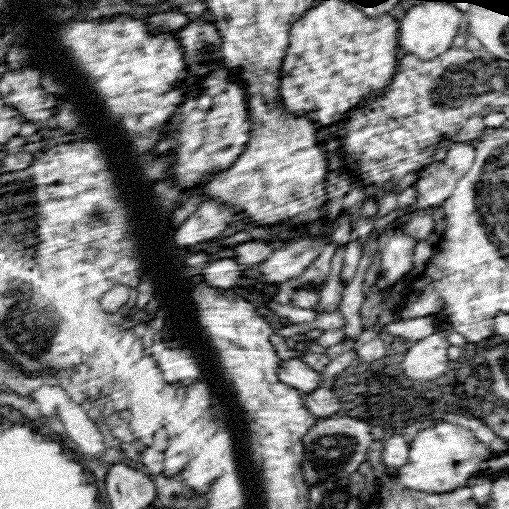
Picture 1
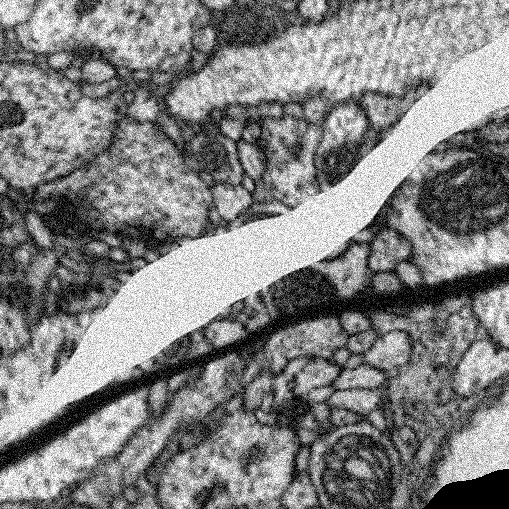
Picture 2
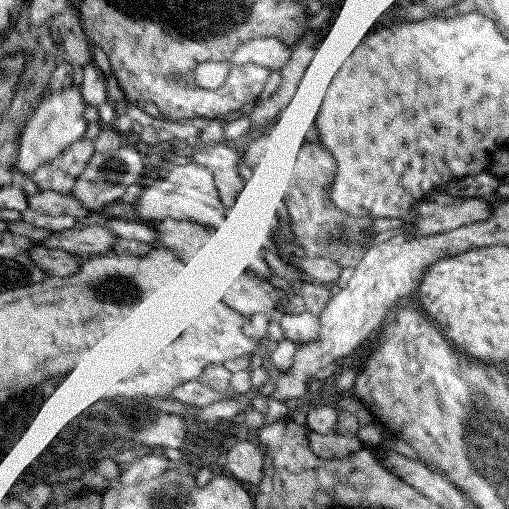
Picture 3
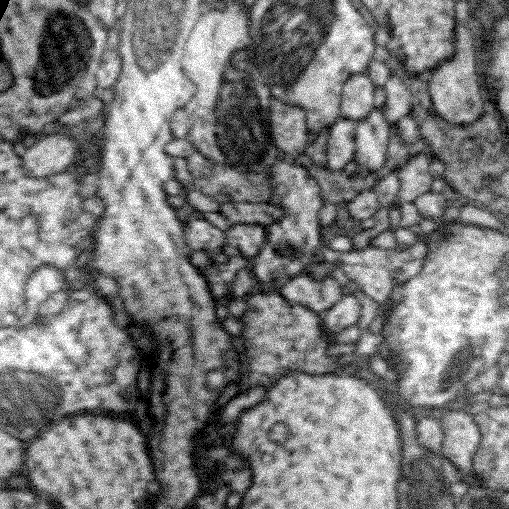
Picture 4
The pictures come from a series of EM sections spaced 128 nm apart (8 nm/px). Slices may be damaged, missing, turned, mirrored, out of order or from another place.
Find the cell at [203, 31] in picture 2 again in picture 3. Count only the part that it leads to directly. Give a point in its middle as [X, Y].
[255, 419]

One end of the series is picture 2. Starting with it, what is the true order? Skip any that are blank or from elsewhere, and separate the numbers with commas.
2, 4, 3, 1

